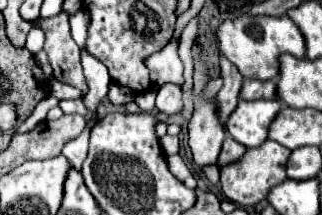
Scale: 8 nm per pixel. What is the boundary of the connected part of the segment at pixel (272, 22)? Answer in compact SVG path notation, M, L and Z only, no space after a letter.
M239 16L235 20L225 20L217 32L217 44L219 44L219 54L231 60L237 70L245 78L255 78L255 80L271 80L279 72L279 56L283 52L289 52L297 58L305 56L305 40L299 28L287 18L287 16Z

